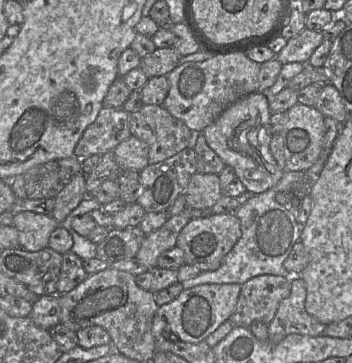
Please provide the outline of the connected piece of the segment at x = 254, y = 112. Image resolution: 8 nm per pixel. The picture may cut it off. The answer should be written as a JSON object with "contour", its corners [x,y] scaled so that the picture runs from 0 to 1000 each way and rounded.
{"contour":[[[730,251],[659,284],[602,342],[574,358],[594,405],[639,455],[665,466],[668,485],[716,534],[739,534],[773,518],[807,479],[767,416],[767,320],[753,256]]]}

